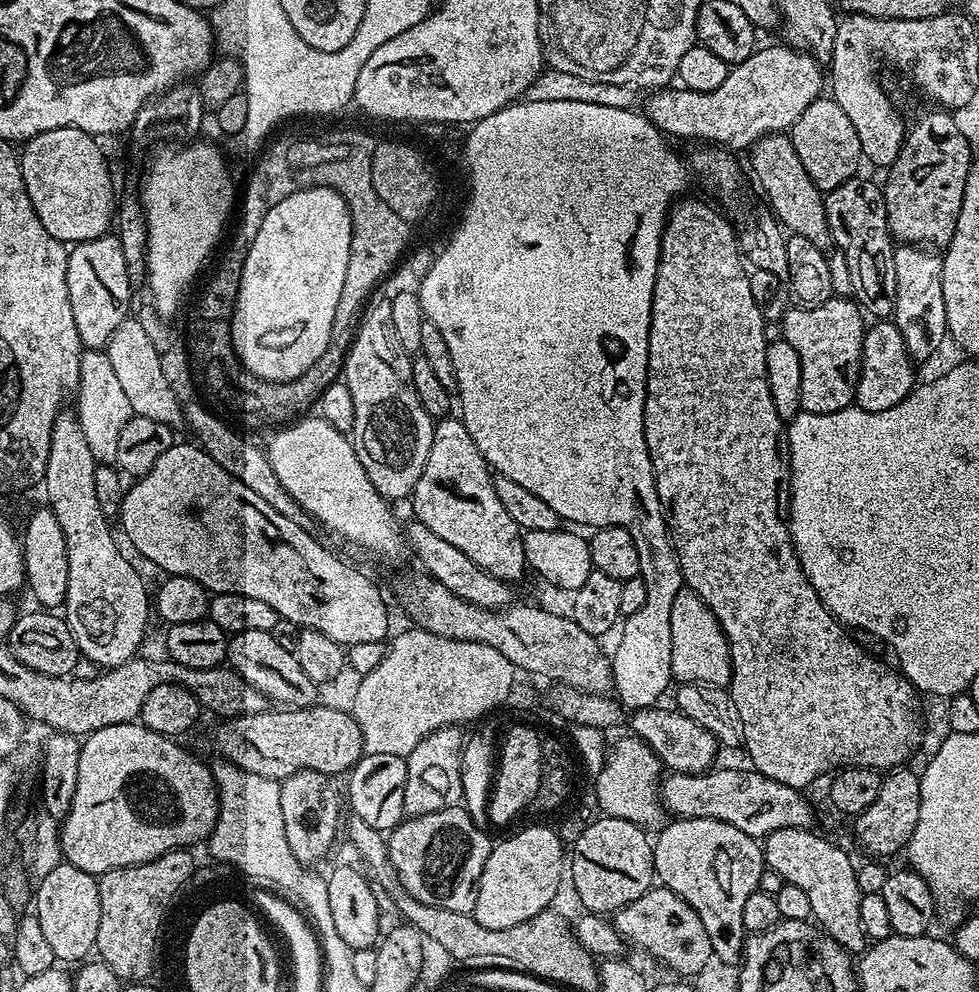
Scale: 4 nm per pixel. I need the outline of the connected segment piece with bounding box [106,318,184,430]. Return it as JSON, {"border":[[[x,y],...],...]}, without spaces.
{"border":[[[137,318],[123,320],[118,330],[114,330],[106,353],[123,387],[123,393],[130,402],[133,416],[151,418],[173,430],[184,424],[182,400],[176,397],[176,392],[164,373],[164,360],[154,348],[154,343],[146,336],[145,329]]]}

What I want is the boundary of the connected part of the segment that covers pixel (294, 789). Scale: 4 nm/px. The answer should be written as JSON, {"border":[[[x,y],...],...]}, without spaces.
{"border":[[[298,770],[292,775],[288,775],[284,780],[280,782],[280,807],[282,809],[282,819],[284,819],[284,830],[286,832],[286,841],[290,845],[290,850],[292,850],[292,854],[296,856],[296,858],[305,866],[313,865],[312,862],[318,861],[330,848],[330,846],[334,842],[334,838],[336,836],[336,830],[338,828],[338,824],[342,822],[342,816],[340,820],[340,804],[342,808],[342,802],[338,800],[338,794],[333,786],[335,784],[333,779],[329,776],[322,774],[320,771],[316,770]]]}

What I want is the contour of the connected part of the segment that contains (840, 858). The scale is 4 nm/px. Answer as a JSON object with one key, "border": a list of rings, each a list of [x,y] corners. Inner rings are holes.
{"border":[[[811,827],[774,830],[762,840],[764,863],[782,874],[786,884],[806,890],[815,923],[824,935],[838,942],[849,954],[863,953],[870,941],[862,930],[862,918],[858,916],[861,894],[856,878],[857,865],[852,864],[846,849],[814,831]]]}

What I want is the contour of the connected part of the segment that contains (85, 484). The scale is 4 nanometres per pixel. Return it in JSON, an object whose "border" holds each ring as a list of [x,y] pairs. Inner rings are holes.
{"border":[[[61,410],[56,416],[42,489],[48,495],[47,507],[58,518],[58,526],[62,526],[68,547],[70,578],[63,611],[81,657],[105,670],[122,666],[141,651],[148,612],[150,616],[150,588],[148,592],[139,570],[124,557],[112,537],[110,518],[98,506],[94,491],[97,462],[86,444],[77,413],[68,411]]]}

